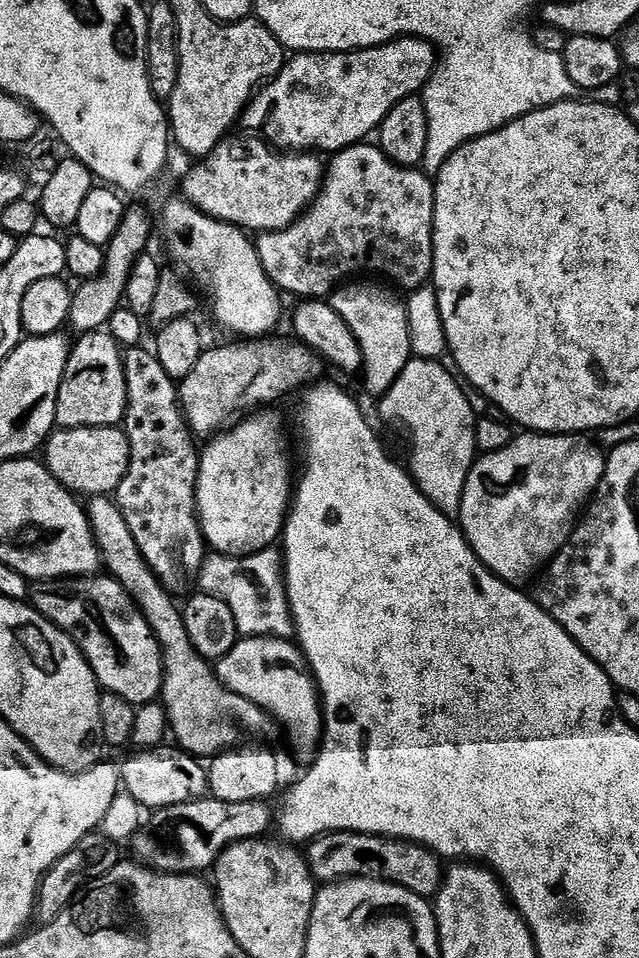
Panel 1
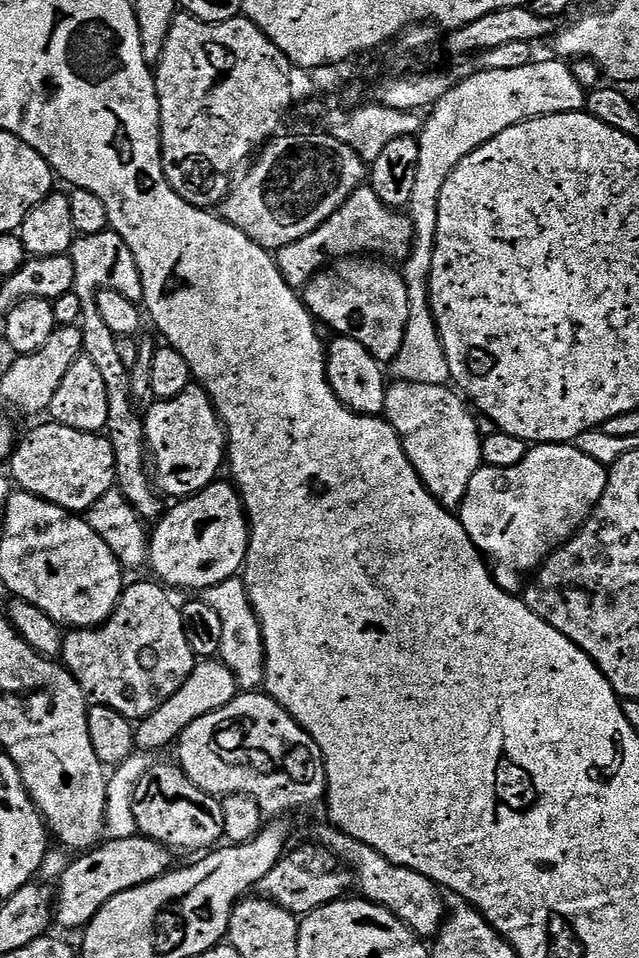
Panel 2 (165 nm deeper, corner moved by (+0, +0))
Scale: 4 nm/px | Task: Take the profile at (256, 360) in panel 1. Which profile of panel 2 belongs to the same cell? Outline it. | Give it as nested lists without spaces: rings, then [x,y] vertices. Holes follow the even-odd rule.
[[[189,386],[174,398],[156,400],[148,409],[150,409],[148,416],[143,417],[144,439],[151,463],[154,465],[154,482],[159,491],[165,497],[187,498],[196,492],[201,492],[206,486],[217,483],[219,476],[216,475],[219,474],[220,468],[222,472],[226,464],[228,433],[220,421],[216,408],[212,405],[212,399],[208,397],[203,387]]]

